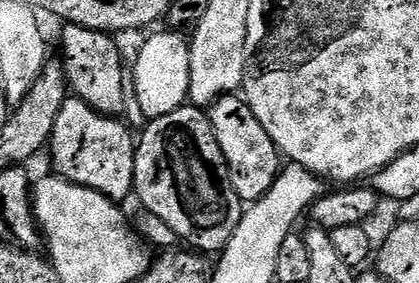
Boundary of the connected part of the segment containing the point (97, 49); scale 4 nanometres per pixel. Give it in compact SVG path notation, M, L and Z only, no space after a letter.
M66 25L62 33L60 60L66 70L66 83L73 96L107 115L121 114L128 95L128 73L122 64L113 36L88 27Z

